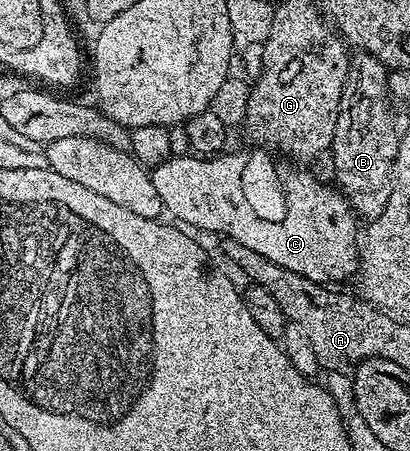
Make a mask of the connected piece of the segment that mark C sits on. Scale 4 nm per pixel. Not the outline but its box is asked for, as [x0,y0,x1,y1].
[151,150,358,285]

